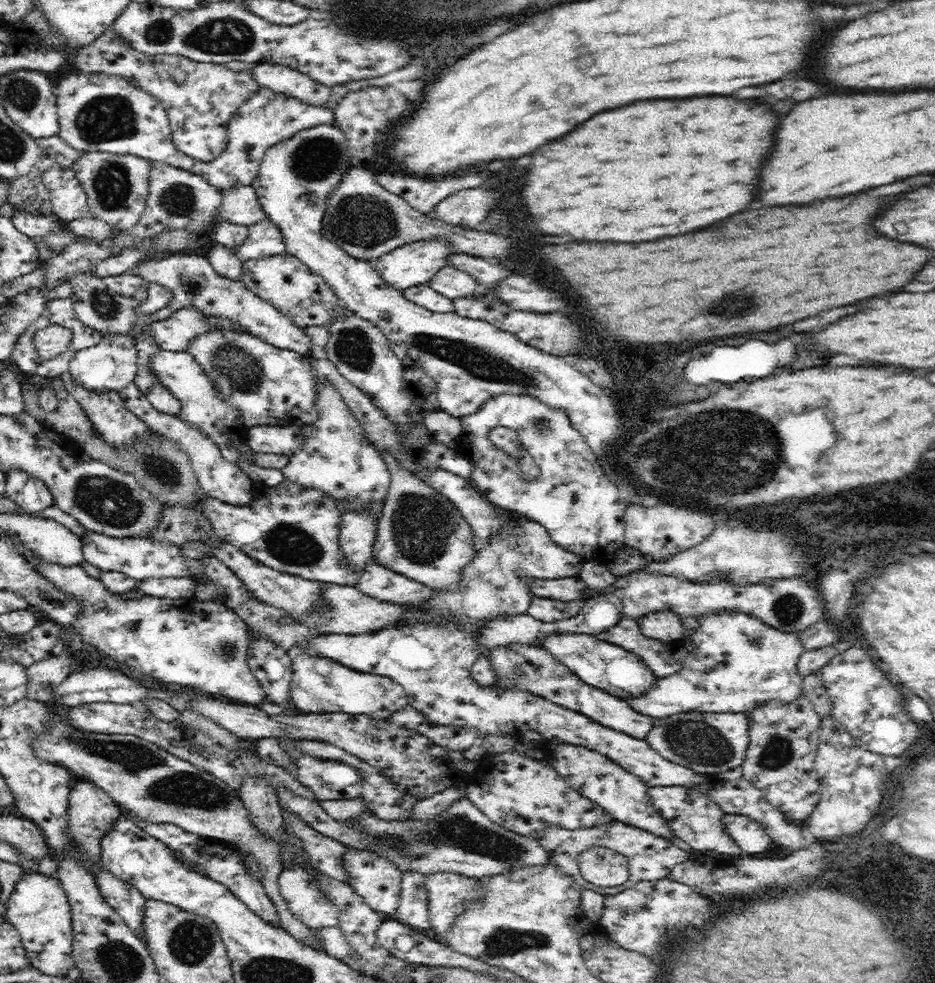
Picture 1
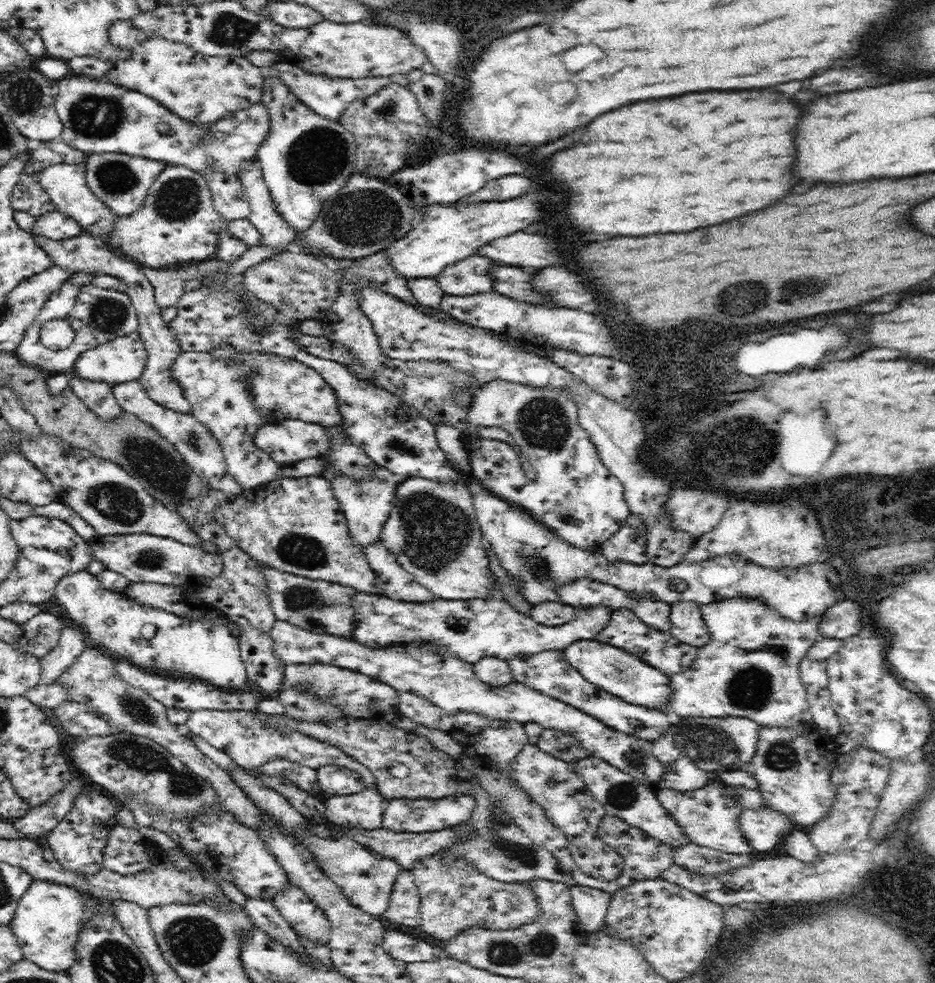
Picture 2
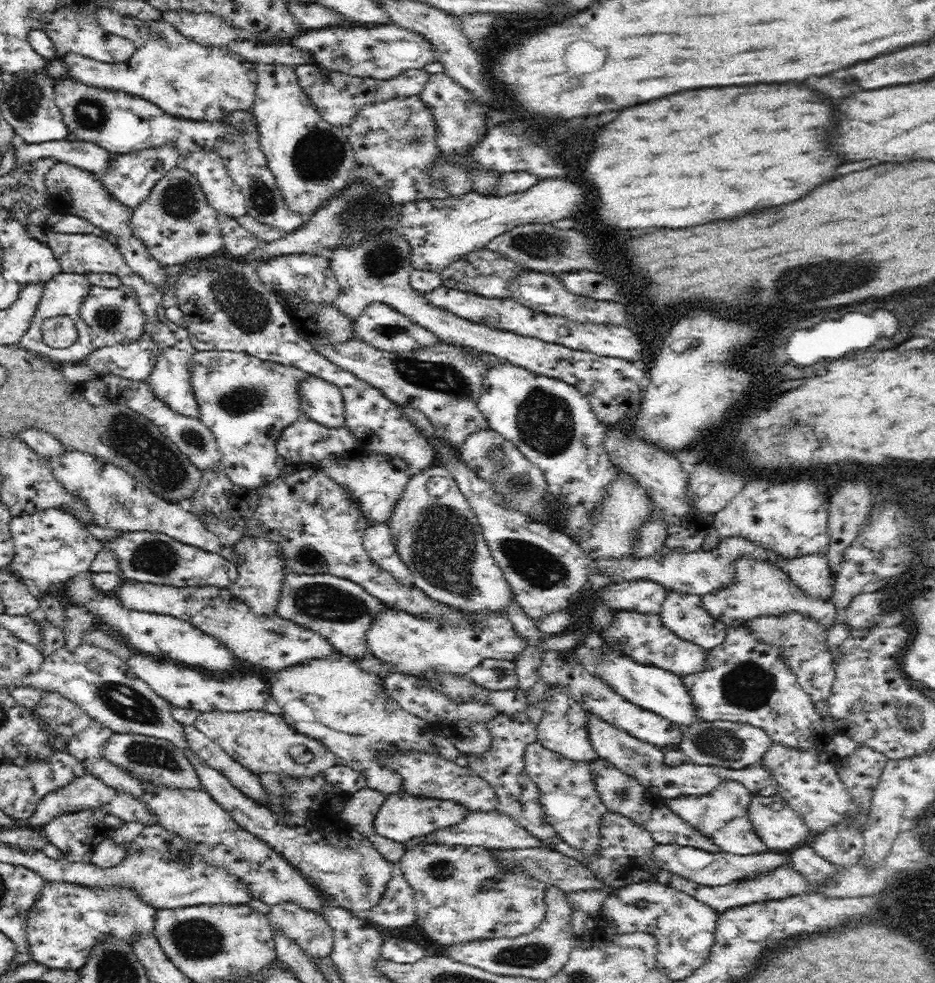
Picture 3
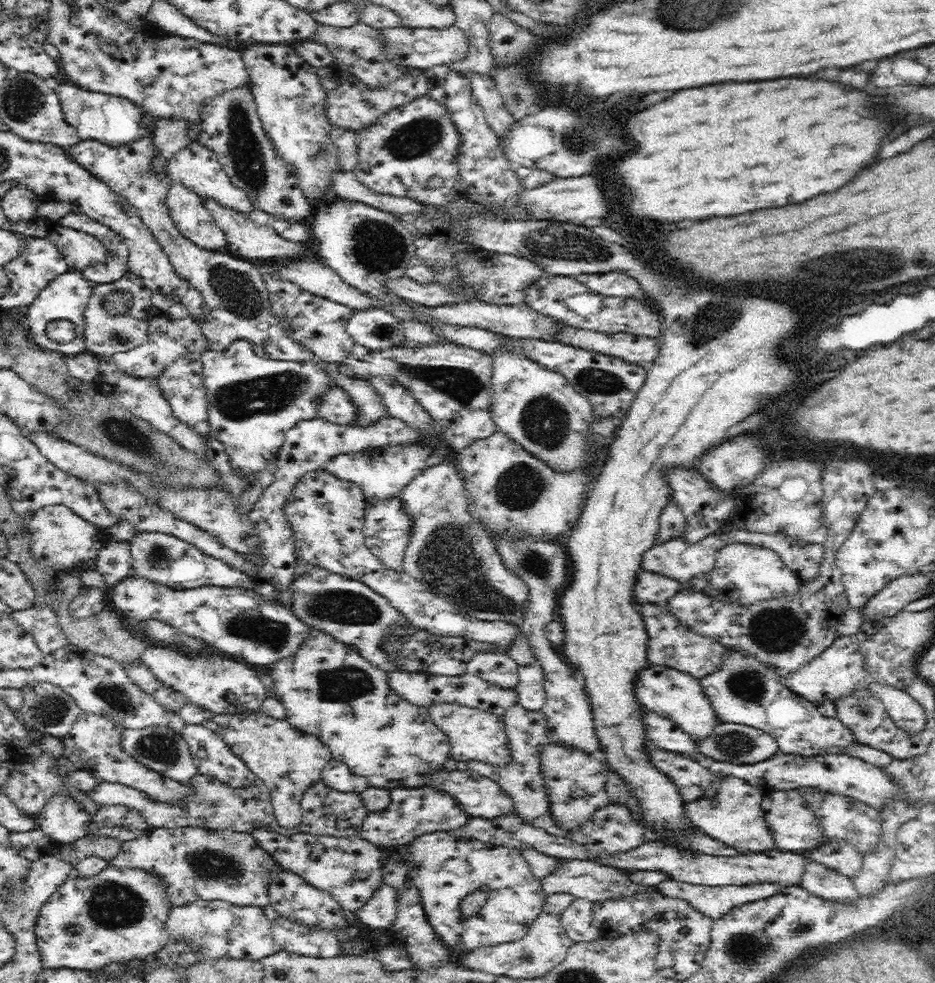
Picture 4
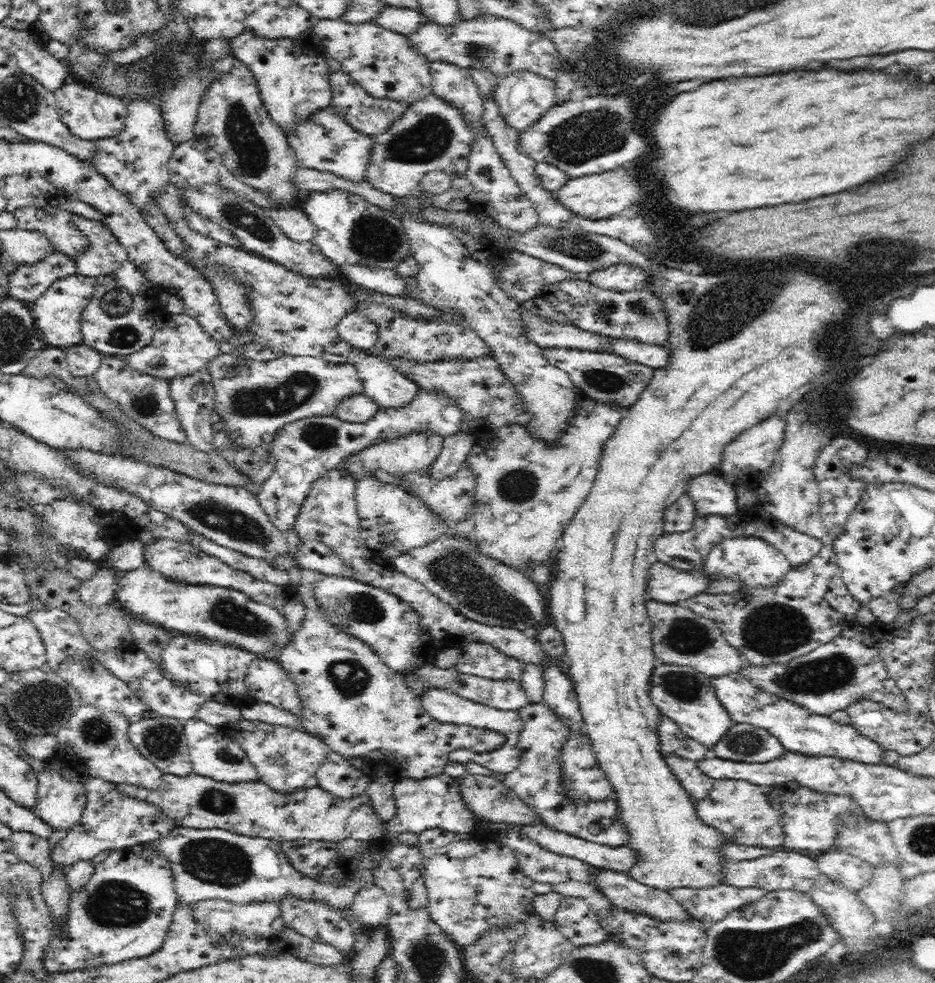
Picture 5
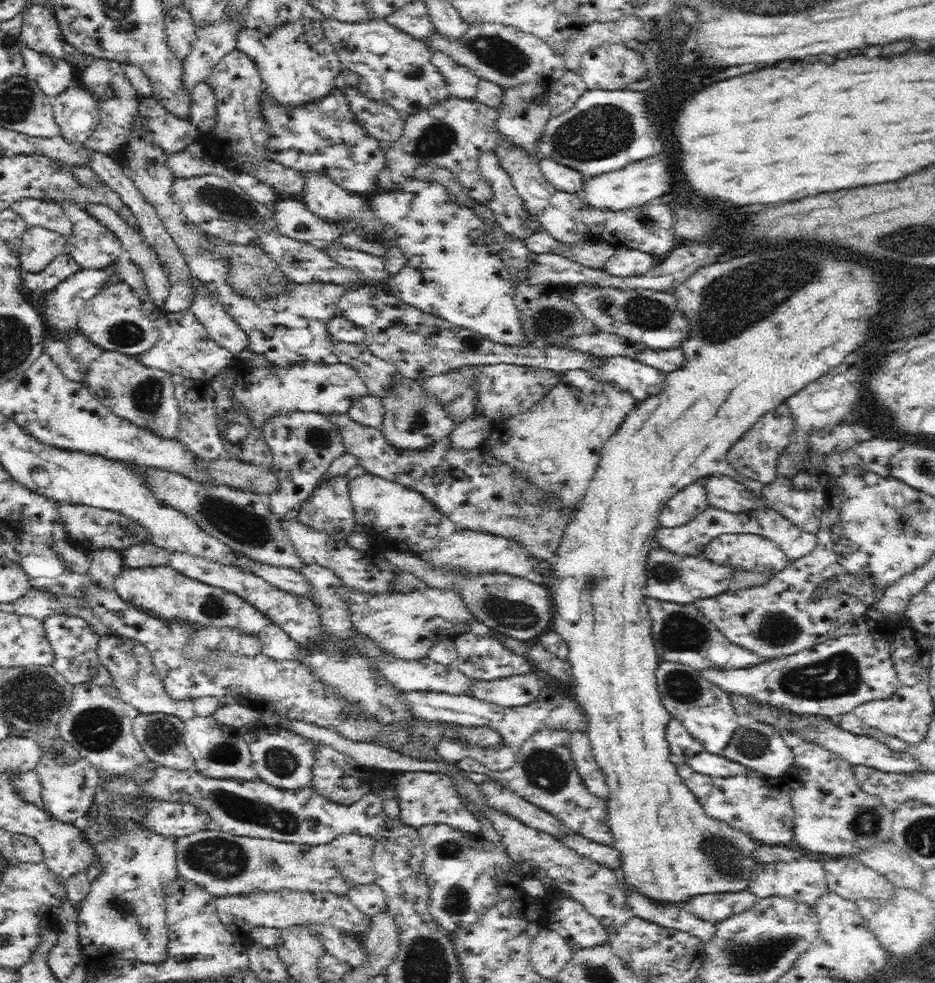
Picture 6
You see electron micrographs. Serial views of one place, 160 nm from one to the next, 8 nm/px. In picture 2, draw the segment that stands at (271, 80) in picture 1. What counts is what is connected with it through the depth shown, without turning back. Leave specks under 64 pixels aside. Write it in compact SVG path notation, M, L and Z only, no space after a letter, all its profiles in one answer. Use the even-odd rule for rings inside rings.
M283 62L273 64L265 69L267 74L278 74L285 79L285 82L293 87L294 94L306 103L316 114L327 118L330 121L340 122L342 114L350 104L356 100L363 100L376 94L378 90L388 86L392 80L390 77L368 77L368 78L342 78L340 76L328 76L327 74L318 74L310 72L301 66L292 63Z

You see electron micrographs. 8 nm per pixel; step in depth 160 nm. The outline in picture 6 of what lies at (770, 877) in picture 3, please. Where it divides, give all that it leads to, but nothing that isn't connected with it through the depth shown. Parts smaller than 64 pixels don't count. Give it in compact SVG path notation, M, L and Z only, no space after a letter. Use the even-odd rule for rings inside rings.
M751 891L741 893L703 894L694 897L691 905L698 918L718 923L723 918L746 912L758 899Z

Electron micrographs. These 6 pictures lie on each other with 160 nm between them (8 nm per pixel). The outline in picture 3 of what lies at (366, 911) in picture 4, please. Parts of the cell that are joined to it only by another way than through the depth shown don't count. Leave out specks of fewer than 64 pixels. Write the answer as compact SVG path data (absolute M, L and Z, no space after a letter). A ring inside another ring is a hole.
M394 871L380 902L370 908L366 920L386 928L400 928L415 923L415 898L402 872Z

